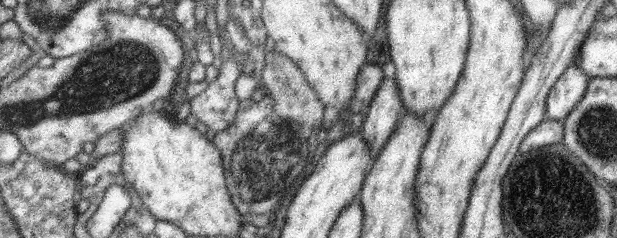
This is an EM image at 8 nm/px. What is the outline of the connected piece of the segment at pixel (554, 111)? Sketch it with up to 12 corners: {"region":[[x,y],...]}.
{"region":[[571,63],[548,90],[546,117],[563,121],[589,79]]}

